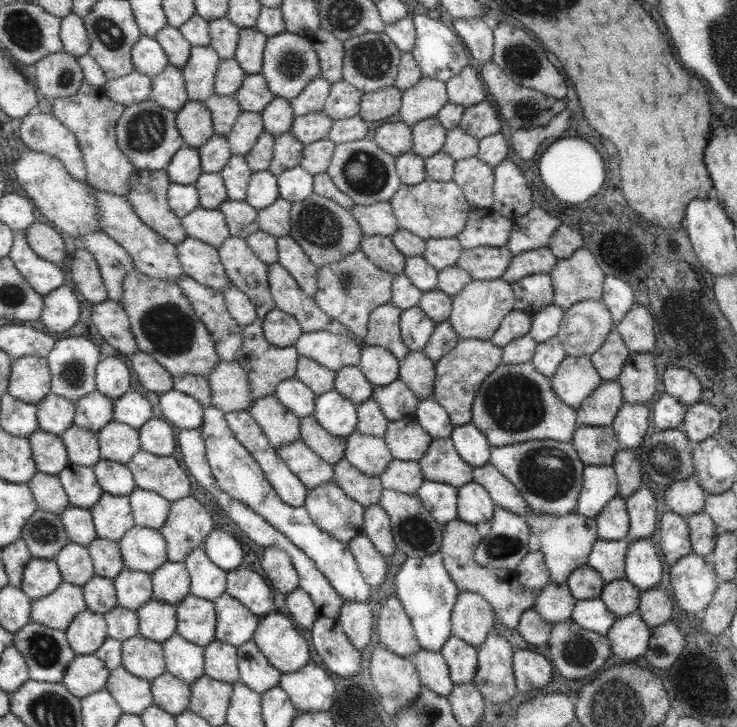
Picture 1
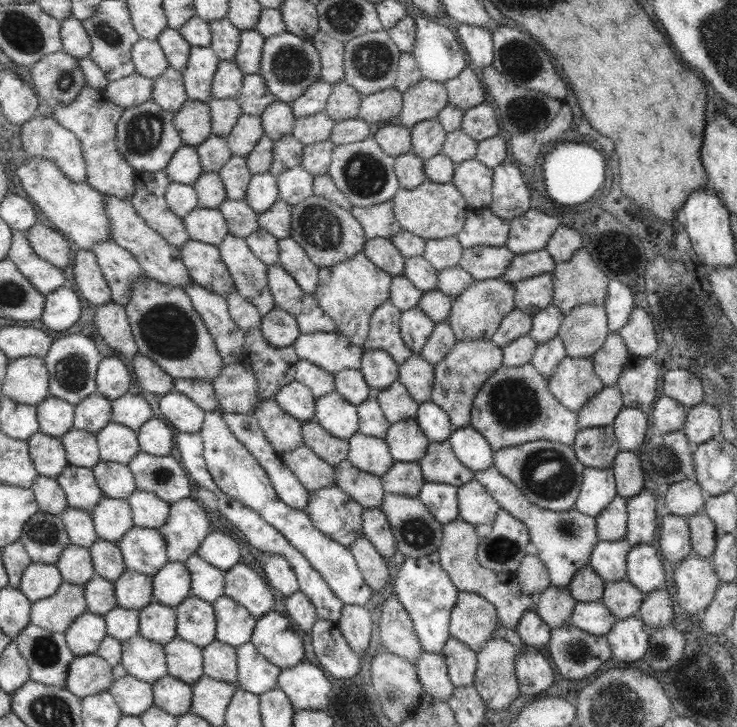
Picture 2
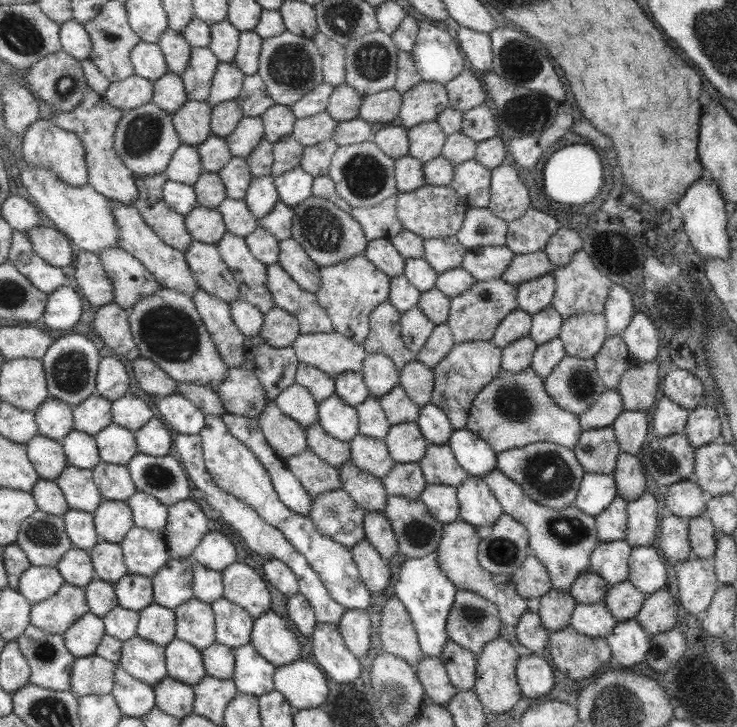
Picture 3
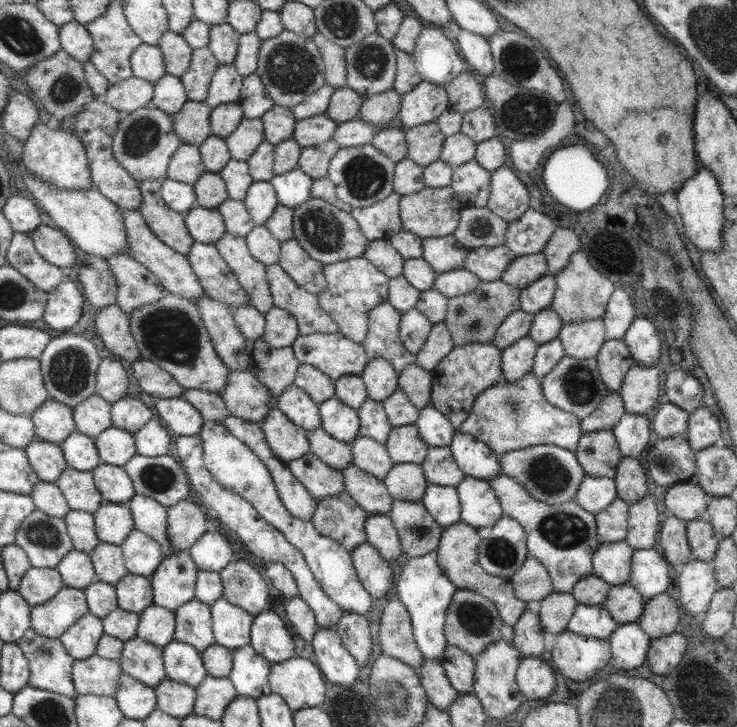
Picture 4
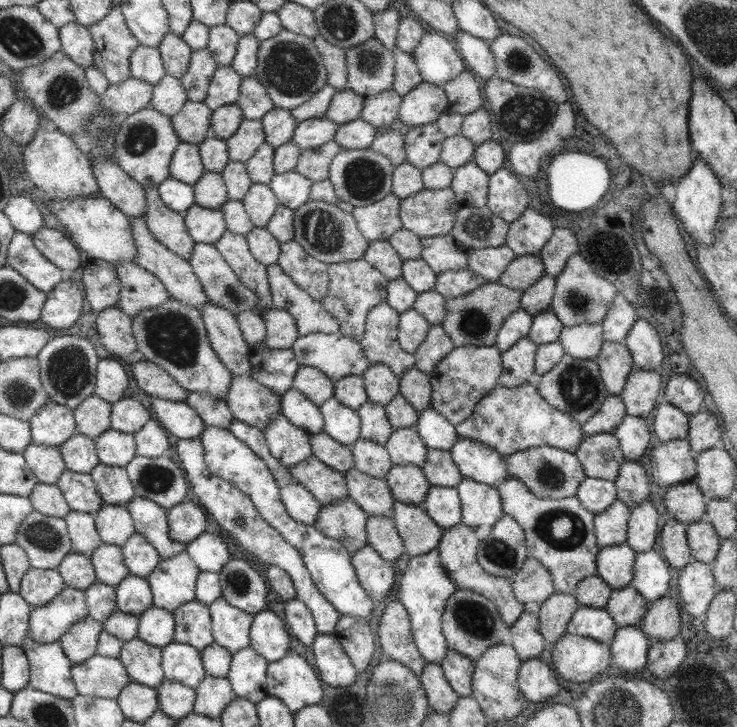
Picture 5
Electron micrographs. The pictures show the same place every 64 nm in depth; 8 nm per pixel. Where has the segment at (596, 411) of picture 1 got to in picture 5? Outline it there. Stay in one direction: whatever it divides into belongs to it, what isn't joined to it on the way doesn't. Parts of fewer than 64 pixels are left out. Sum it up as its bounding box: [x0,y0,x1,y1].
[580,395,624,436]

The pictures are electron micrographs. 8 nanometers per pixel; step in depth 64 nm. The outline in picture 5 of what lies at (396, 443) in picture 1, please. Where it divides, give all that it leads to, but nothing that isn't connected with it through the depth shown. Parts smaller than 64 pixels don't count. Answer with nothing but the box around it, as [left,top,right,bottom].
[386,426,429,468]

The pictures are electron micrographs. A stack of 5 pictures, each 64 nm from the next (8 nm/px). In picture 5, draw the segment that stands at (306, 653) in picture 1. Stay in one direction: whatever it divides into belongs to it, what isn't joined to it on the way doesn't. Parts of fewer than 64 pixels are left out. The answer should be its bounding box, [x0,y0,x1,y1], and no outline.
[250,611,291,662]

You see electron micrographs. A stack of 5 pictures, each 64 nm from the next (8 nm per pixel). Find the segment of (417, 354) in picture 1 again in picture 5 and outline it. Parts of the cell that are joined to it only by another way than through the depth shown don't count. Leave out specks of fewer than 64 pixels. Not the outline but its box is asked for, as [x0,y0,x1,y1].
[400,368,432,411]

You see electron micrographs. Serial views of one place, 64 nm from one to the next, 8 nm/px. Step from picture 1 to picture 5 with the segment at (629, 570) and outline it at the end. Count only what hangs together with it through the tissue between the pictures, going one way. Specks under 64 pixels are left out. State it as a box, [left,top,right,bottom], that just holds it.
[629,549,672,602]

